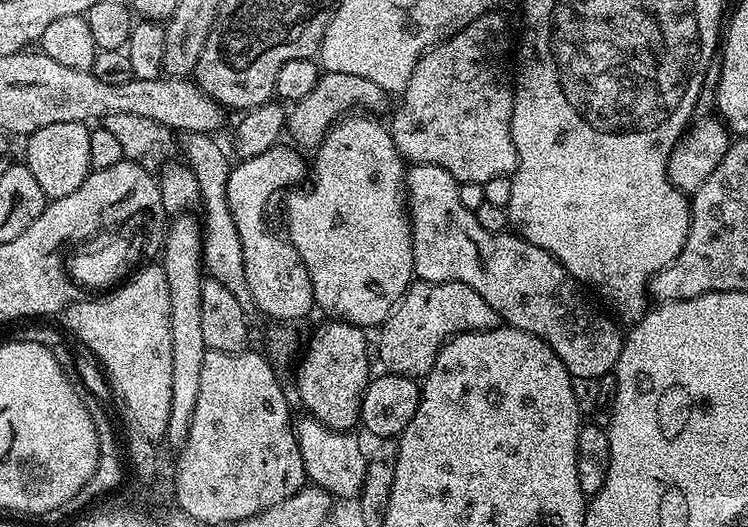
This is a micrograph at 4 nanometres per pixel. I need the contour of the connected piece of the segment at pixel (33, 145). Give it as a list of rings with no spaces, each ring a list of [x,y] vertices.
[[[54,122],[54,126],[42,126],[42,130],[27,137],[28,149],[22,156],[23,163],[27,164],[30,174],[42,186],[48,200],[66,198],[73,190],[78,190],[82,182],[86,182],[88,173],[93,171],[90,162],[90,128],[87,123]]]

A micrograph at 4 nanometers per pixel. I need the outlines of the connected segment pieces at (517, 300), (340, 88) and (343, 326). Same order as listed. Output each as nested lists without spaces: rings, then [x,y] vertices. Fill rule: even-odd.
[[[412,164],[404,177],[404,186],[408,218],[412,226],[414,273],[419,279],[435,284],[462,282],[478,290],[478,294],[482,294],[482,298],[486,298],[486,302],[498,310],[505,325],[542,338],[550,350],[562,358],[566,370],[573,377],[599,380],[615,369],[624,345],[622,331],[610,317],[603,316],[598,309],[588,305],[587,298],[580,293],[581,285],[554,256],[528,240],[523,240],[519,234],[508,236],[507,231],[482,230],[476,213],[462,206],[460,181],[450,174],[450,170],[442,170],[442,166]]]
[[[324,72],[318,78],[318,86],[314,86],[314,90],[310,90],[310,94],[306,94],[306,98],[297,100],[291,105],[286,116],[286,132],[287,135],[292,135],[293,141],[291,140],[291,143],[297,149],[305,150],[304,148],[309,148],[309,150],[315,150],[324,141],[324,135],[353,110],[363,110],[368,114],[380,114],[380,111],[387,106],[388,100],[390,100],[389,93],[384,92],[382,86],[374,86],[374,82],[370,82],[370,78],[358,78],[358,74]]]
[[[331,318],[312,332],[308,349],[296,368],[296,388],[300,391],[303,411],[322,426],[339,432],[352,432],[360,424],[364,389],[370,379],[368,372],[368,340],[365,329],[345,320]]]

